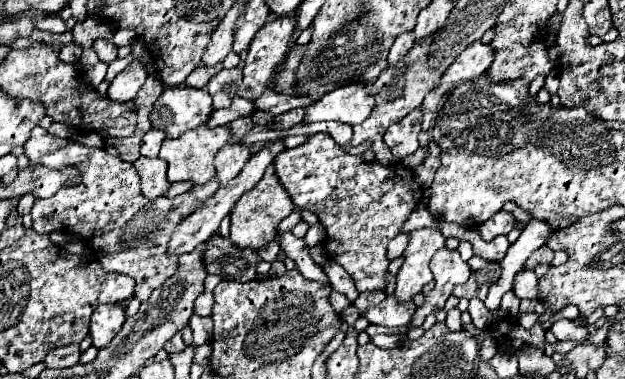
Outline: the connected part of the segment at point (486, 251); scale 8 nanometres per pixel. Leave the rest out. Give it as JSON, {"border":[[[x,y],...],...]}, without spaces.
{"border":[[[469,228],[463,230],[461,236],[473,244],[473,252],[475,252],[475,256],[485,258],[485,260],[499,262],[499,260],[505,258],[507,248],[509,248],[509,240],[507,240],[507,236],[499,236],[499,238],[491,240],[491,242],[485,242],[485,240],[481,240],[481,236],[479,236],[475,230],[469,230]]]}

